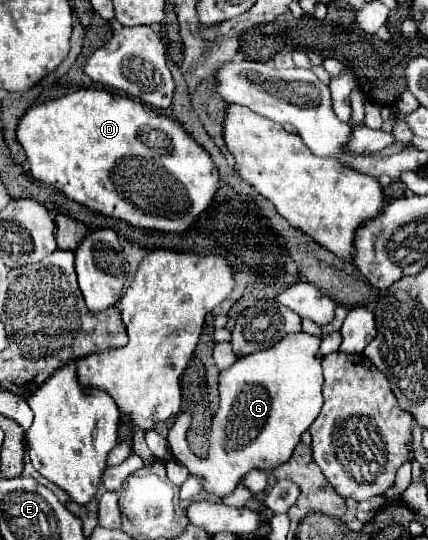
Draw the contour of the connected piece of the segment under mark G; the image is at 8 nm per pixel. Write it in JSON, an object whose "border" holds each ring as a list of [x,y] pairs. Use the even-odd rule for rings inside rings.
{"border":[[[293,332],[279,340],[267,350],[253,352],[249,356],[237,358],[227,370],[219,374],[219,408],[211,418],[209,426],[209,456],[197,458],[187,444],[187,430],[191,426],[191,412],[181,412],[173,426],[169,428],[169,448],[177,462],[181,462],[191,474],[205,478],[205,490],[215,496],[227,496],[235,490],[237,482],[253,468],[273,470],[275,466],[287,462],[299,444],[301,434],[317,418],[323,406],[323,373],[321,362],[323,354],[319,350],[321,338],[309,332]]]}

